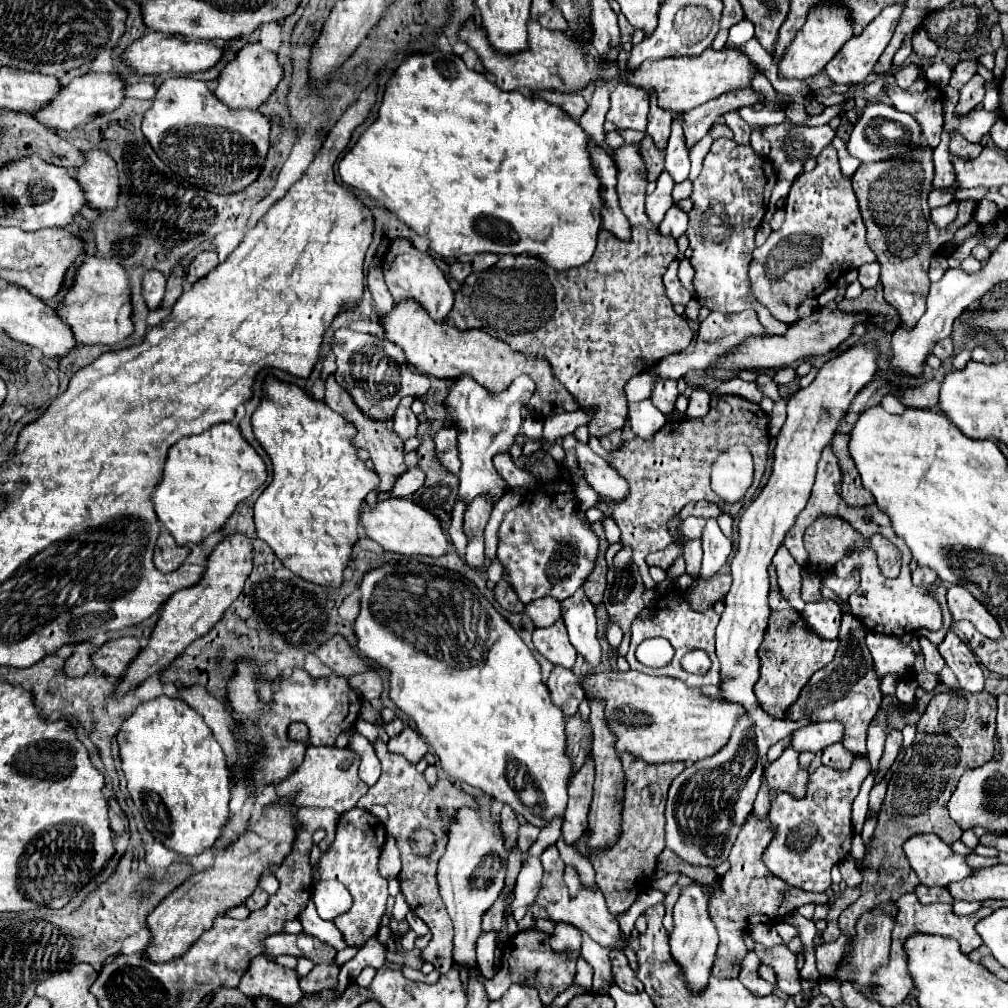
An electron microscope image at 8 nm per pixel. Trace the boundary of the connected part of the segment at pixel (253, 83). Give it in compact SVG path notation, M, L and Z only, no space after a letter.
M246 43L232 61L226 63L226 67L220 71L216 79L216 89L214 95L224 101L224 105L232 109L256 109L262 105L268 95L274 91L278 81L282 79L282 67L276 61L276 53L266 53L258 43Z

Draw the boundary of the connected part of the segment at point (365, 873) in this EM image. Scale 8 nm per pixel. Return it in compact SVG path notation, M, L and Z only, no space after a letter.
M358 807L345 812L340 816L336 837L328 851L322 851L318 861L318 875L320 879L336 879L344 883L344 887L352 895L352 909L336 917L336 927L342 931L348 947L364 945L366 939L374 937L380 927L380 919L386 911L388 899L388 881L378 871L378 857L386 843L386 829L374 816Z

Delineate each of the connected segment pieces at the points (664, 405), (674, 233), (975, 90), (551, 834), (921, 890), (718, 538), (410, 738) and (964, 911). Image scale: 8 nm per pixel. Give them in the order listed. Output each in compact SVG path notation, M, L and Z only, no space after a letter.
M664 377L654 379L650 401L656 405L656 409L660 409L662 413L670 413L674 409L676 397L678 397L678 389L674 379L664 379Z
M672 207L666 213L664 221L658 225L658 229L660 229L662 235L670 235L674 239L678 239L680 235L684 235L686 227L688 227L688 215L684 211L680 211L678 207Z
M976 73L960 91L960 101L956 107L956 113L968 113L974 107L978 107L978 103L982 103L984 99L984 81L980 81L980 75Z
M554 817L548 825L544 825L544 829L540 829L538 839L532 843L532 847L528 849L526 855L528 855L528 857L540 855L546 847L554 845L554 843L558 841L558 837L560 837L560 827L562 827L562 819L560 819L560 817Z
M918 885L918 887L914 889L914 893L916 893L916 899L918 899L920 903L948 903L948 905L952 905L950 895L948 895L942 887Z
M708 519L706 527L704 527L704 535L702 535L702 547L704 547L704 559L702 559L702 579L710 579L714 575L718 575L718 571L722 569L722 565L726 563L730 551L732 551L732 543L730 539L720 531L716 519Z
M406 727L398 737L388 741L388 751L402 755L410 765L416 765L428 751L428 745L424 739L410 727Z
M954 901L952 909L956 915L968 915L968 913L974 913L982 907L982 903L966 903L966 901Z

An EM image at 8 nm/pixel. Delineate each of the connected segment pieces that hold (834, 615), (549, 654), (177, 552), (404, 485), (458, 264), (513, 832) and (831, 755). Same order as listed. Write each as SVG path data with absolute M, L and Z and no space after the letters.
M822 599L820 603L808 603L802 611L802 617L806 619L810 629L816 629L816 633L822 633L824 639L836 639L840 631L840 607L836 601Z
M558 619L550 627L536 629L532 635L534 647L554 665L564 665L572 669L576 663L576 649L572 649L572 643L568 641L568 633L564 629L564 621Z
M162 533L154 547L154 565L162 573L170 573L182 565L184 557L188 553L190 553L190 547L176 545L176 541L174 541L174 537L170 537L170 533Z
M414 467L404 475L400 475L400 479L396 479L396 485L392 485L392 495L408 499L422 483L424 483L424 473Z
M454 261L454 263L450 265L450 275L452 275L458 283L462 283L462 281L470 275L470 271L472 271L470 261Z
M504 805L502 807L502 833L504 833L504 839L506 839L506 847L514 847L516 843L516 837L518 837L518 819L516 819L516 813L512 811L510 805Z
M830 745L822 751L822 763L834 769L848 769L852 763L852 753L844 749L844 745Z

